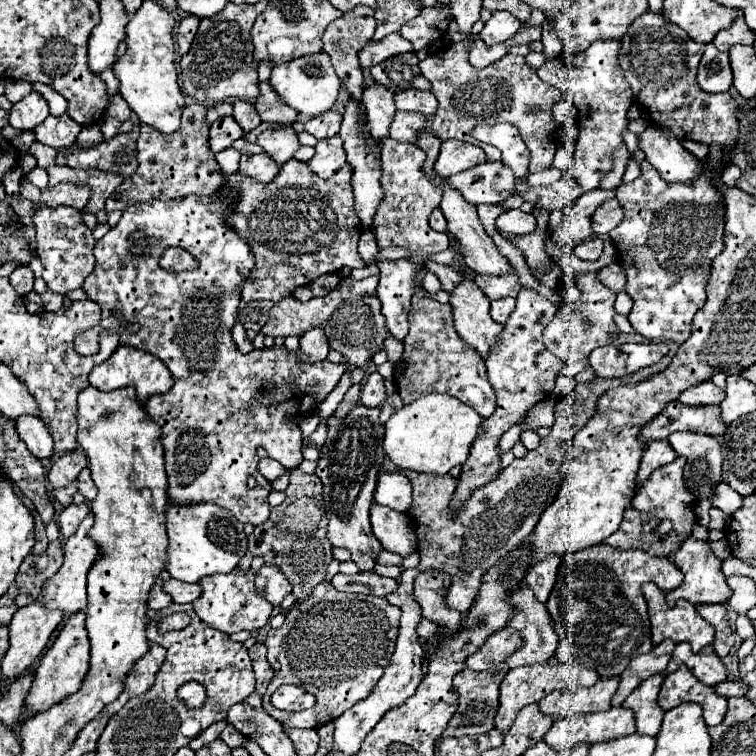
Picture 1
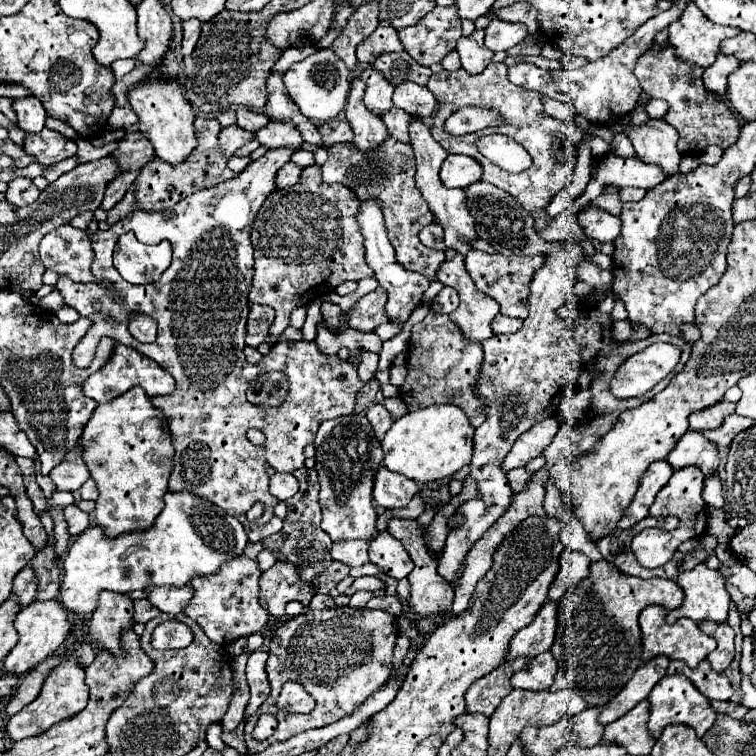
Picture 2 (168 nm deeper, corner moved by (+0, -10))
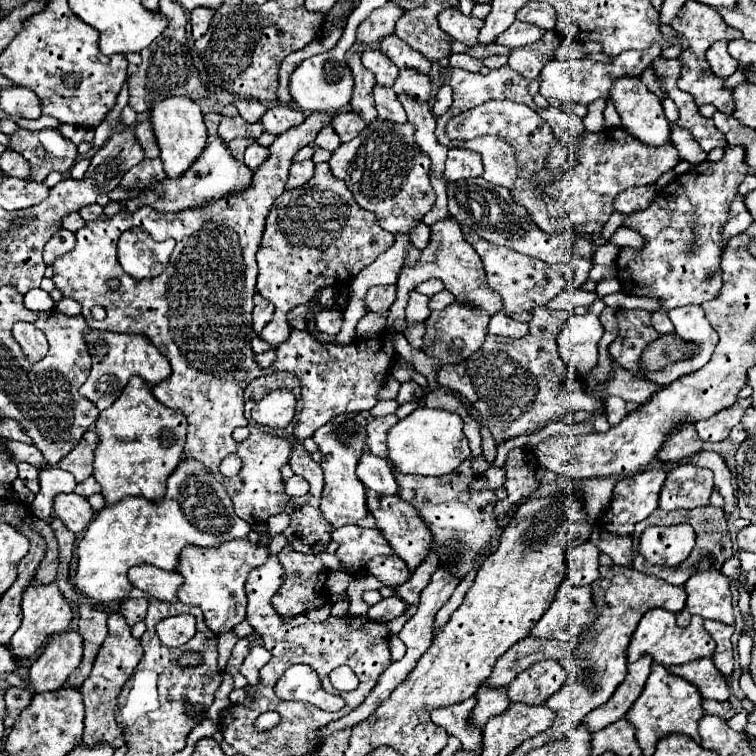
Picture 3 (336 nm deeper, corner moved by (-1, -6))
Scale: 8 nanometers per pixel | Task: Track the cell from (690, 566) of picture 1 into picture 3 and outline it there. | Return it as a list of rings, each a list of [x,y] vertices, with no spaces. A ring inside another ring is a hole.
[[[709,570],[691,576],[685,584],[687,606],[677,614],[677,624],[685,628],[691,622],[691,616],[699,614],[701,618],[719,620],[723,624],[735,624],[733,606],[731,606],[731,578],[721,572]]]

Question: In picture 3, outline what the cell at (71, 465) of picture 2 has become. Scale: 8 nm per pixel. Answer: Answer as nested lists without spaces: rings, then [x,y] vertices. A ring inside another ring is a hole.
[[[87,430],[85,434],[89,434],[89,432],[91,432],[89,442],[81,440],[81,442],[59,462],[59,468],[71,472],[77,482],[83,482],[87,476],[93,474],[93,456],[95,456],[93,452],[95,452],[95,446],[97,446],[97,442],[99,442],[99,440],[97,440],[99,436],[97,436],[97,434],[93,436],[95,430]]]

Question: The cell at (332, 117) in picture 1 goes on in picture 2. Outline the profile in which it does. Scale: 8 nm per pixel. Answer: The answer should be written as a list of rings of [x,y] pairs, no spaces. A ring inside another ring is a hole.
[[[334,118],[330,122],[324,122],[318,130],[322,134],[322,142],[326,144],[326,148],[338,142],[352,142],[352,128],[346,120]]]

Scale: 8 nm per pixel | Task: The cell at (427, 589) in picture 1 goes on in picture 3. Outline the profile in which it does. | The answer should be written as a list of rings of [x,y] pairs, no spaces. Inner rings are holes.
[[[367,490],[367,508],[369,514],[377,520],[379,532],[385,536],[389,546],[395,550],[399,558],[403,558],[413,572],[427,556],[429,544],[431,544],[431,532],[425,526],[425,522],[419,518],[415,508],[411,508],[405,500],[401,500],[397,494],[375,494],[373,490]]]

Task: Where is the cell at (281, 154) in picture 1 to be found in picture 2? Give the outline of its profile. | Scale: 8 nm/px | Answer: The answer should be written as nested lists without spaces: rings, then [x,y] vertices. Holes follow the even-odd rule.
[[[268,122],[268,126],[256,132],[256,140],[268,150],[270,148],[300,150],[304,144],[300,132],[290,122]]]

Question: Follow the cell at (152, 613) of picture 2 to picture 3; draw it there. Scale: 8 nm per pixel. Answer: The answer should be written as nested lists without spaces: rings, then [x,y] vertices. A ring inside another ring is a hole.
[[[127,598],[127,600],[123,600],[123,602],[121,602],[119,612],[125,616],[127,624],[129,624],[129,626],[133,626],[135,622],[145,620],[147,606],[149,606],[149,602],[147,602],[145,598]]]

